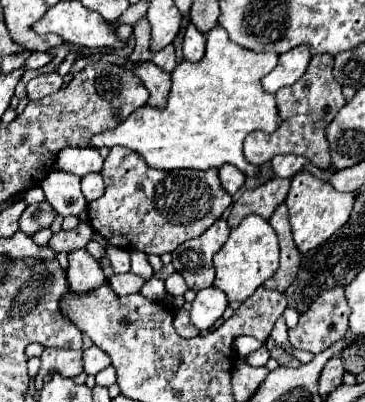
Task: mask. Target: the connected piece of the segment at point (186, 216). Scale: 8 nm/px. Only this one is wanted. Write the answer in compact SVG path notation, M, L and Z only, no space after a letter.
M113 147L105 159L103 171L105 179L105 195L87 205L87 213L91 219L91 227L107 239L107 243L125 249L125 251L143 251L147 255L163 255L175 251L183 241L199 237L205 233L233 203L231 195L223 189L219 181L217 169L211 171L191 171L191 169L175 169L161 171L153 169L139 157L135 151L127 147Z

